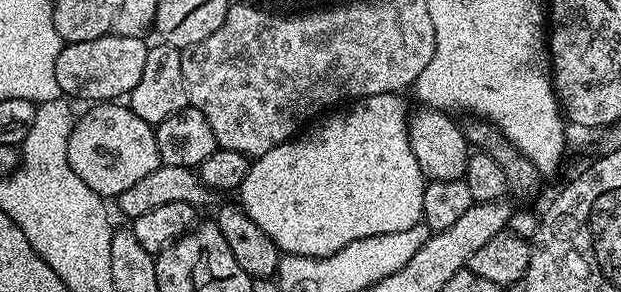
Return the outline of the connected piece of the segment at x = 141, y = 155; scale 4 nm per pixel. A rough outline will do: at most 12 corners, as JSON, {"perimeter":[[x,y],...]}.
{"perimeter":[[119,101],[88,106],[69,165],[118,197],[161,166],[155,127]]}

